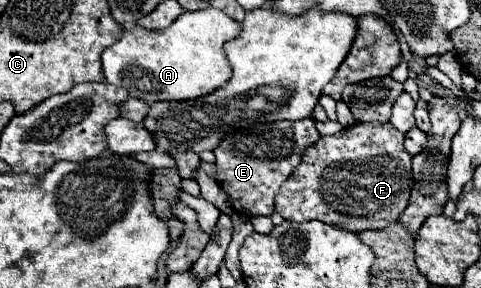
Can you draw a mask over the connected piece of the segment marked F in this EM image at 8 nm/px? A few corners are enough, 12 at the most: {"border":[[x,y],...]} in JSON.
{"border":[[355,123],[319,137],[275,211],[349,231],[399,221],[405,133]]}

